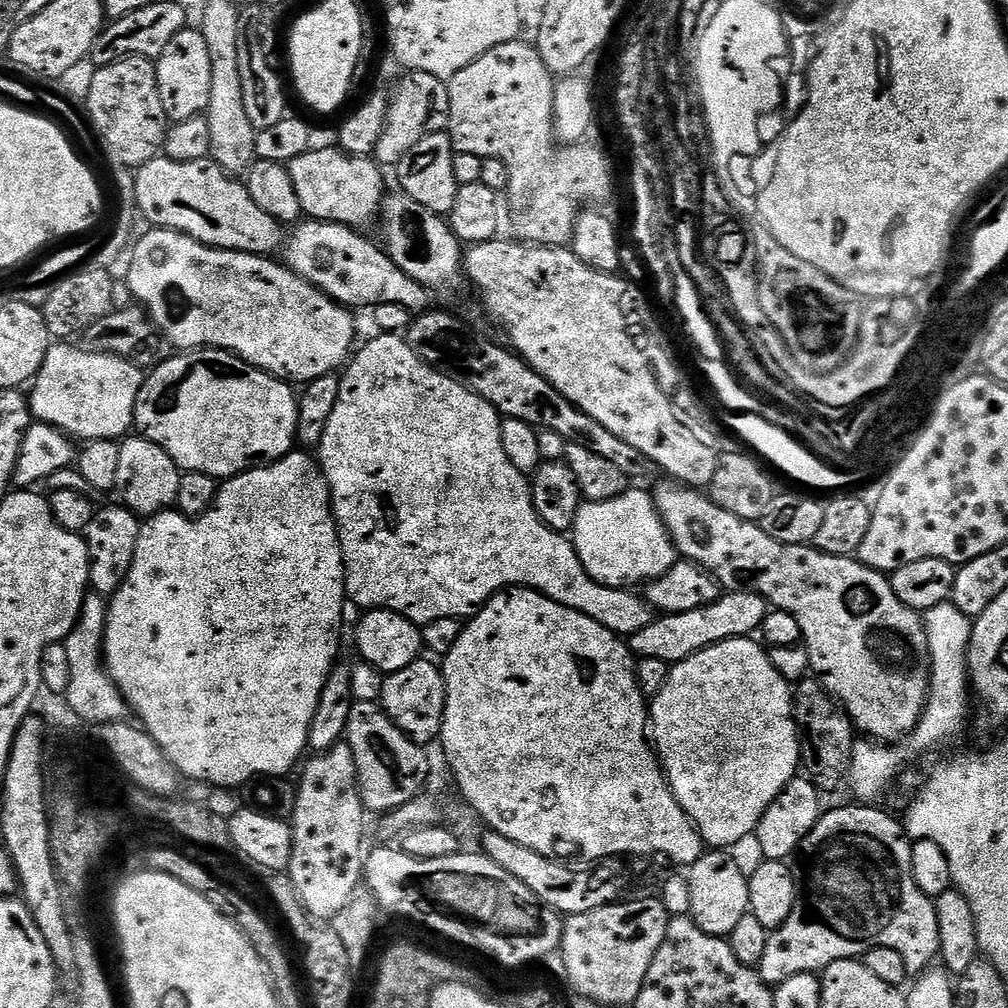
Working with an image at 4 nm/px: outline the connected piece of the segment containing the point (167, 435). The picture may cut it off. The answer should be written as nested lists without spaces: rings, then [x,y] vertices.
[[[205,346],[172,355],[176,356],[162,361],[145,375],[136,403],[134,428],[139,435],[162,446],[181,470],[210,474],[217,482],[223,482],[257,466],[271,464],[293,451],[300,405],[291,383],[247,364],[242,357],[222,348]]]

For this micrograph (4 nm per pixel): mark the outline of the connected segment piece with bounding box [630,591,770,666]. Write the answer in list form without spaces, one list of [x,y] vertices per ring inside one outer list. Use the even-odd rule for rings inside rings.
[[[725,591],[715,602],[705,608],[690,610],[686,614],[660,614],[655,620],[646,626],[646,630],[638,630],[630,638],[630,647],[637,657],[662,658],[670,666],[680,663],[681,660],[690,658],[695,652],[701,652],[703,648],[708,648],[711,644],[717,644],[723,640],[739,640],[753,635],[752,631],[759,629],[763,625],[770,611],[767,600],[763,600],[756,592],[729,592]]]

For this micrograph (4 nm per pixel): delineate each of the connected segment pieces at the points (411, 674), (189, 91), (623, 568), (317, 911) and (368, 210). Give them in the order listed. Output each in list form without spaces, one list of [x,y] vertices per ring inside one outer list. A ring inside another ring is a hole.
[[[421,658],[410,662],[397,672],[387,673],[384,677],[382,694],[378,701],[381,709],[400,727],[415,744],[428,746],[428,743],[439,741],[442,722],[444,721],[444,707],[448,691],[444,685],[444,674],[439,663],[431,659]]]
[[[185,26],[176,35],[174,42],[170,42],[170,46],[166,46],[166,50],[162,50],[155,65],[158,94],[162,94],[162,110],[166,110],[169,121],[189,120],[207,113],[210,102],[210,50],[206,46],[206,38],[202,38],[199,30],[192,26]]]
[[[632,486],[622,494],[610,498],[606,502],[594,502],[589,500],[581,503],[578,510],[578,518],[574,522],[570,539],[576,546],[576,553],[582,562],[582,566],[599,584],[605,584],[607,588],[628,588],[636,586],[636,583],[647,582],[666,574],[670,566],[674,566],[678,559],[676,544],[668,533],[668,527],[664,525],[664,519],[656,508],[655,499],[643,492],[643,487]]]
[[[338,743],[311,758],[308,765],[303,765],[304,773],[296,788],[296,805],[290,817],[292,853],[286,875],[292,879],[294,890],[309,916],[331,922],[338,910],[356,895],[366,872],[366,809],[356,780],[354,750],[350,750],[348,743]]]
[[[316,146],[288,161],[287,165],[305,217],[338,222],[354,230],[367,229],[367,224],[372,224],[375,220],[377,223],[386,195],[385,169],[372,156],[352,156],[336,146]]]

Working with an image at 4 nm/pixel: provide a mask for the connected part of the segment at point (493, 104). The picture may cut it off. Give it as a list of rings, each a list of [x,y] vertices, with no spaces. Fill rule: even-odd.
[[[517,38],[506,42],[502,46],[494,46],[494,50],[486,50],[486,54],[482,54],[474,62],[470,62],[470,66],[466,66],[462,70],[458,70],[449,80],[448,93],[450,94],[450,114],[448,115],[448,127],[446,129],[449,136],[452,137],[453,149],[457,152],[465,152],[466,154],[478,154],[482,157],[493,156],[496,159],[501,159],[506,164],[506,170],[509,171],[509,184],[506,191],[506,200],[512,203],[512,228],[515,239],[521,242],[530,244],[538,244],[541,246],[564,246],[573,239],[576,219],[580,216],[582,209],[585,206],[593,203],[590,198],[568,198],[568,180],[580,180],[582,172],[586,172],[586,168],[590,166],[590,162],[594,162],[594,154],[592,154],[592,146],[576,144],[572,147],[564,146],[561,150],[556,151],[558,141],[554,131],[554,94],[556,93],[557,81],[554,79],[552,71],[546,66],[546,62],[542,62],[540,51],[536,49],[535,43],[524,41],[524,38]],[[570,156],[572,162],[576,160],[576,166],[580,168],[570,168]]]

